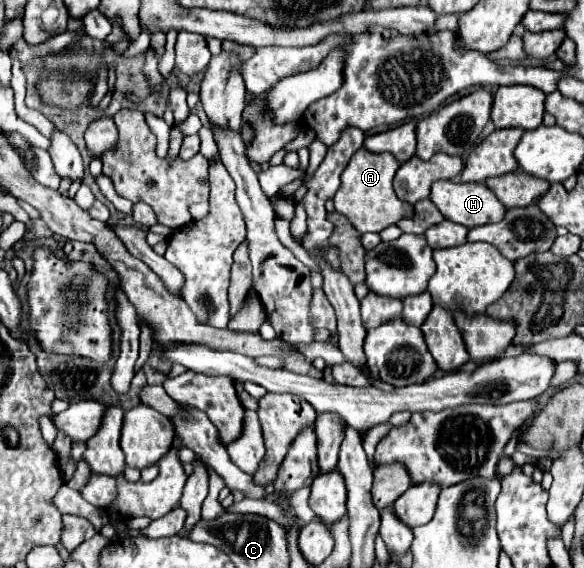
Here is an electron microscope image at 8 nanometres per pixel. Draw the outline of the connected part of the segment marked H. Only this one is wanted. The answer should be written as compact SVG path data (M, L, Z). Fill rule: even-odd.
M436 181L430 199L446 219L466 225L468 229L498 223L506 213L506 207L486 187L486 183Z

